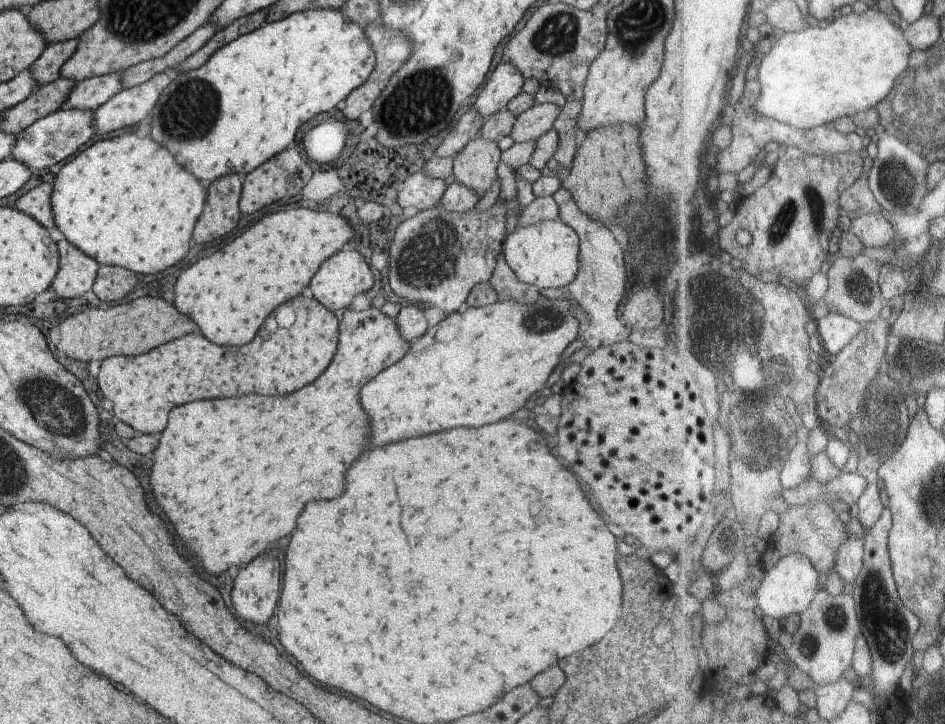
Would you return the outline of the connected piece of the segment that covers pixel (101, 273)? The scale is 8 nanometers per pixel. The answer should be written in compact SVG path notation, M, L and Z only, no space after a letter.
M99 265L91 290L99 300L115 302L129 294L135 284L137 278L133 272L114 265Z

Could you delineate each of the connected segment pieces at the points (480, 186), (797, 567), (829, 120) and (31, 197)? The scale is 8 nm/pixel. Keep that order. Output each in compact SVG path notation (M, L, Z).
M476 135L452 158L455 182L473 190L477 198L481 198L497 180L496 167L500 157L495 142Z
M793 553L783 560L767 574L757 590L757 602L763 614L777 620L791 615L802 615L815 601L819 591L819 576L822 574L813 566L813 562L805 554Z
M877 6L860 14L852 12L847 16L836 16L826 28L817 26L784 32L776 36L771 52L761 66L763 96L757 110L799 129L812 130L822 125L834 125L839 118L854 117L886 101L898 78L910 69L911 52L914 48L903 28L899 28Z
M42 183L35 186L15 200L14 208L33 218L45 230L51 230L55 226L51 212L51 192L52 184Z

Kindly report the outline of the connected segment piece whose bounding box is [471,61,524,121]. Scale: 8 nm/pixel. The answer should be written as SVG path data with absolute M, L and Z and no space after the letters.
M502 61L485 82L471 106L471 110L475 110L484 121L504 109L513 96L520 94L524 80L515 66Z

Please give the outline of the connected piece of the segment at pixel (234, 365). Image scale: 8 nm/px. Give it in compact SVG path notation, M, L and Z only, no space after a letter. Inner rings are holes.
M297 296L297 298L293 298L293 300L289 300L287 304L285 304L285 308L287 308L287 316L289 314L293 314L293 322L289 324L289 326L279 326L279 322L275 320L275 316L273 314L277 314L277 312L271 312L267 318L265 318L265 322L259 326L259 330L257 330L257 334L255 334L255 338L250 340L247 344L241 345L240 347L232 347L232 346L219 346L215 343L209 342L206 338L203 338L199 332L189 333L176 339L171 339L162 345L156 346L154 349L148 350L143 354L138 355L129 355L129 356L121 356L117 355L114 357L107 357L103 359L100 363L98 375L96 376L97 384L99 390L101 390L101 394L107 400L111 400L113 418L112 420L119 420L130 426L134 431L140 433L146 433L147 435L159 434L166 425L166 420L168 417L168 412L175 405L182 405L183 403L188 403L194 401L195 399L207 398L207 400L211 400L211 398L223 398L223 396L233 396L233 394L247 394L247 392L255 392L255 394L287 394L287 392L293 392L293 390L299 390L301 386L305 386L305 384L309 384L309 382L313 382L323 370L325 370L325 366L327 366L327 362L331 360L334 352L336 351L336 346L338 343L338 321L335 315L331 311L328 311L320 302L313 300L313 298L307 298L307 296Z

